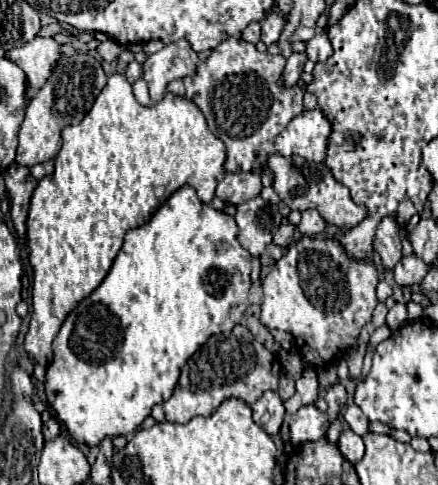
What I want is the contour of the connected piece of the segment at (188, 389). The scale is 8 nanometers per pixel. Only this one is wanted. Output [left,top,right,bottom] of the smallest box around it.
[164,324,280,422]

